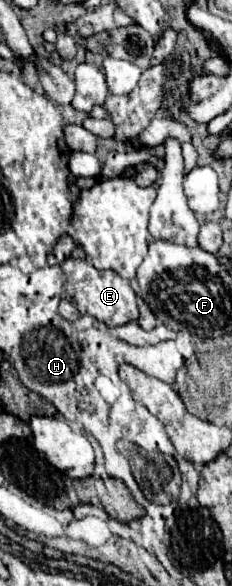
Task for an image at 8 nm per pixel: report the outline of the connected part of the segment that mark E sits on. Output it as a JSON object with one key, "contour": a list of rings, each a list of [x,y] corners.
{"contour":[[[68,257],[62,263],[62,271],[66,275],[66,299],[76,305],[76,309],[84,315],[92,315],[98,321],[106,323],[108,327],[126,325],[128,321],[138,319],[138,307],[136,307],[136,293],[130,287],[128,279],[122,279],[114,271],[98,271],[94,265],[90,265],[84,259],[72,259]]]}

